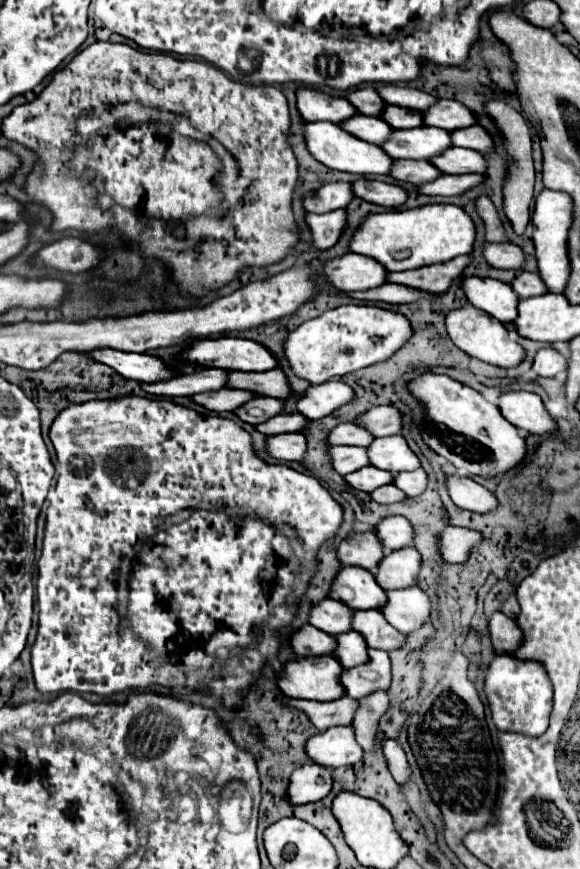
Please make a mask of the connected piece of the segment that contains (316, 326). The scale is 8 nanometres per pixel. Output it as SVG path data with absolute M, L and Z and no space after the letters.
M343 304L293 330L285 340L285 356L297 376L311 384L321 384L331 376L343 376L377 362L387 362L411 336L411 322L401 312L373 304Z

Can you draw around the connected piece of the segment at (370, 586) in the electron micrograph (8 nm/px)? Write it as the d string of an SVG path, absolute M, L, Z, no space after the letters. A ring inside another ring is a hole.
M343 566L335 576L329 598L345 602L353 610L379 610L387 602L387 592L369 570Z

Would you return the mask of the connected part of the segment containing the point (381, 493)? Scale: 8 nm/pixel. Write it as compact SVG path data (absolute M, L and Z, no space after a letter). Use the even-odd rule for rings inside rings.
M387 484L387 486L381 486L377 490L371 492L371 498L379 504L393 504L393 502L401 502L405 500L405 494L401 494L401 490L397 490L397 486L393 484Z

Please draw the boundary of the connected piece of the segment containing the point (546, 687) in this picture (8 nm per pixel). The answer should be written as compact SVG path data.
M495 656L487 670L485 692L489 698L493 722L499 730L517 732L531 738L545 734L549 726L549 714L553 710L553 686L541 662L525 662L513 656Z

